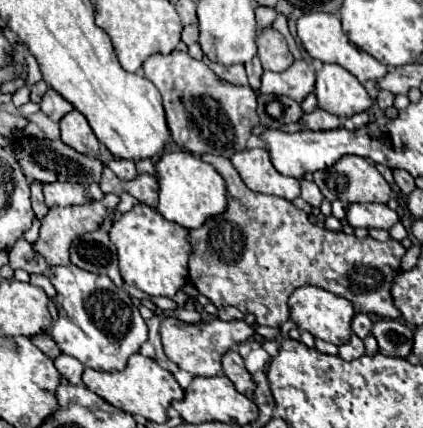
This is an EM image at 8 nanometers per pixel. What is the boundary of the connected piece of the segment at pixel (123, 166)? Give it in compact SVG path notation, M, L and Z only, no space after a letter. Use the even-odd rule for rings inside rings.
M111 160L107 166L109 166L109 168L115 172L115 176L121 178L121 180L133 180L133 178L139 176L135 164L129 162L129 160Z

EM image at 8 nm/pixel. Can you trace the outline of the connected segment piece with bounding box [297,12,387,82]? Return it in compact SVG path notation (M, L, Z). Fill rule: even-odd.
M303 14L297 20L297 36L303 44L303 48L309 52L311 58L317 58L321 62L333 62L343 66L345 70L349 70L351 74L355 74L361 82L367 80L379 80L387 74L387 66L381 64L379 60L375 60L373 56L369 56L363 50L357 50L357 46L353 42L349 42L347 34L341 30L341 20L335 14Z

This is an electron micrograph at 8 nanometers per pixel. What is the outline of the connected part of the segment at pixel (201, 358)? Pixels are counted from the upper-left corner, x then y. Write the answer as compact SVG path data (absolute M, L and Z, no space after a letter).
M173 316L161 322L161 340L169 360L173 360L181 370L191 372L193 376L217 376L221 374L221 358L235 344L243 344L253 336L253 328L243 320L223 322L219 318L211 318L211 322L185 324Z

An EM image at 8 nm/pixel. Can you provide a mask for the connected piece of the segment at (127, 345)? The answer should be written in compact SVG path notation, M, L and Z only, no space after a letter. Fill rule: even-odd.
M73 264L49 268L49 280L57 294L53 298L59 318L51 324L49 336L63 354L77 358L85 368L115 372L127 366L127 358L139 352L147 340L147 324L141 318L131 296L117 288L111 278L81 270Z

